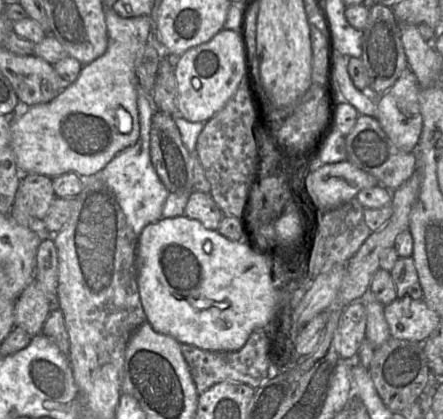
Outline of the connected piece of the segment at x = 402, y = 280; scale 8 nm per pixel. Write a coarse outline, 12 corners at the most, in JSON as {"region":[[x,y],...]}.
{"region":[[411,256],[399,257],[390,274],[397,298],[423,299]]}

